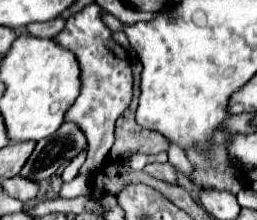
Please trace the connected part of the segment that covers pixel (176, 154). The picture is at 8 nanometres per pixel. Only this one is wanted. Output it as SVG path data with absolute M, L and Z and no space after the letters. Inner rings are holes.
M170 144L170 150L168 150L168 158L170 158L170 164L174 168L178 168L188 180L192 178L192 172L194 172L194 166L192 162L186 158L186 154L176 146L176 144Z

